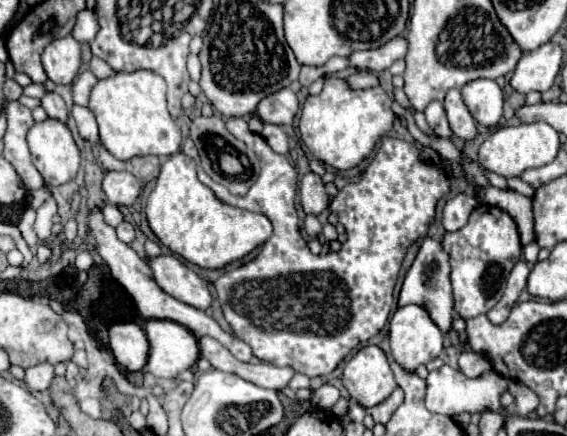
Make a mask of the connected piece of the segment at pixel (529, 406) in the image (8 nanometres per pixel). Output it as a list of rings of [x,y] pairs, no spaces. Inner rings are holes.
[[[508,380],[508,392],[514,396],[514,402],[516,402],[516,412],[520,416],[530,416],[536,406],[538,406],[538,396],[528,388],[524,386],[522,382],[516,382],[516,380]]]

